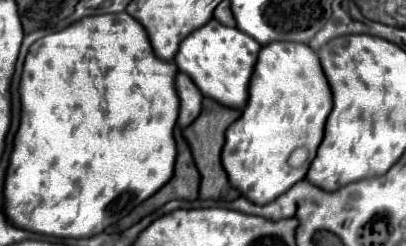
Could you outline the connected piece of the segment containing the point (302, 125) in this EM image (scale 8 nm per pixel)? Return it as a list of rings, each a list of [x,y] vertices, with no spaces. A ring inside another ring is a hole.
[[[274,41],[262,47],[252,81],[250,81],[250,97],[242,117],[232,123],[226,131],[226,145],[222,149],[222,165],[228,173],[232,187],[236,187],[244,197],[258,205],[266,205],[286,193],[294,183],[306,177],[310,161],[316,155],[316,149],[324,137],[324,125],[332,111],[332,91],[328,79],[324,75],[318,53],[306,43],[292,41]],[[296,147],[306,147],[310,151],[310,161],[304,167],[290,167],[288,157]]]

